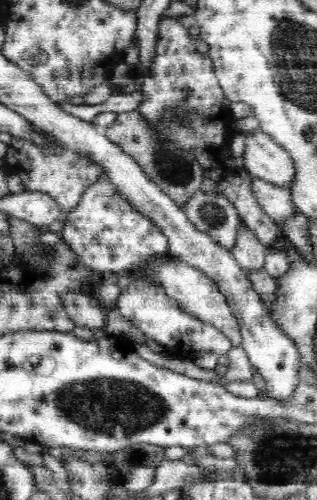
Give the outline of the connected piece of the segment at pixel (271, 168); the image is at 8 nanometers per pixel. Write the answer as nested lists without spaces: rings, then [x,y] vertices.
[[[260,128],[245,133],[245,169],[249,174],[288,188],[296,177],[290,154]]]

